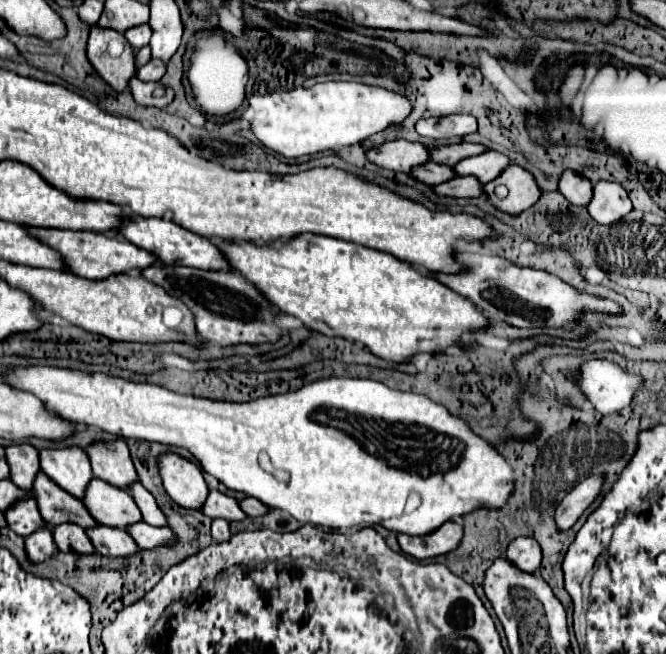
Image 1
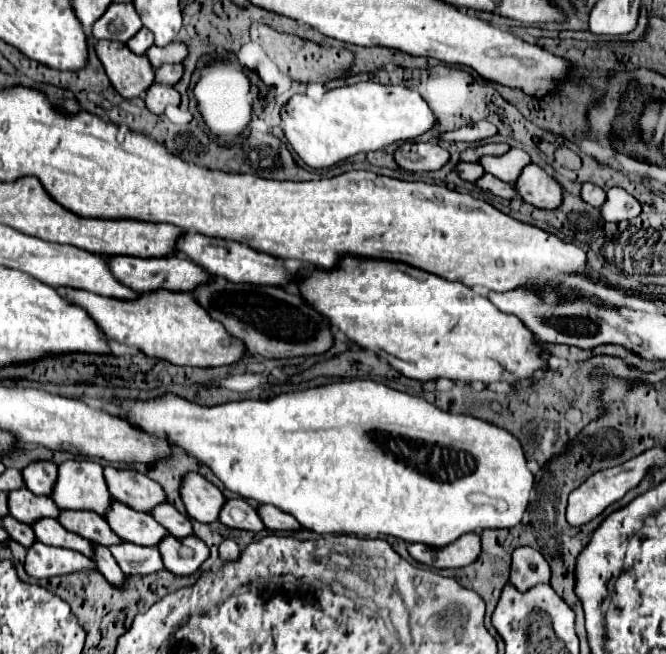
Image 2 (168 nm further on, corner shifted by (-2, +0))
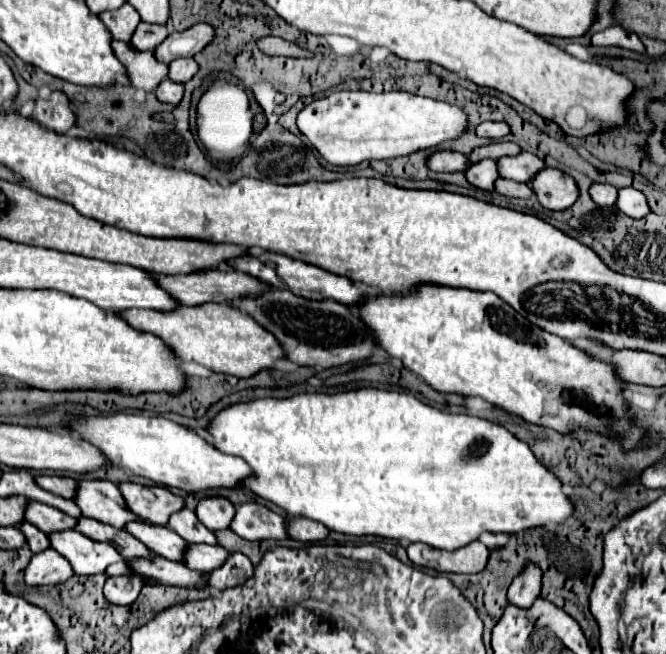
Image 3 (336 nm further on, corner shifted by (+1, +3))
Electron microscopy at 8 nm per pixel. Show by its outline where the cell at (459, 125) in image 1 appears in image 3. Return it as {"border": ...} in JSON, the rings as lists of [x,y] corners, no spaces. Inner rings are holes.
{"border":[[[482,122],[482,124],[478,124],[476,134],[482,136],[482,138],[500,140],[500,138],[510,134],[510,126],[506,122]]]}

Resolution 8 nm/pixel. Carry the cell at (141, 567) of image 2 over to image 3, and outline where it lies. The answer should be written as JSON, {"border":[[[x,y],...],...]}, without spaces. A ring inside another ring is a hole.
{"border":[[[154,556],[152,562],[130,562],[132,570],[138,574],[150,576],[164,586],[182,586],[182,588],[206,588],[208,586],[208,572],[190,570],[188,566],[176,566],[176,562],[168,562],[166,558]]]}

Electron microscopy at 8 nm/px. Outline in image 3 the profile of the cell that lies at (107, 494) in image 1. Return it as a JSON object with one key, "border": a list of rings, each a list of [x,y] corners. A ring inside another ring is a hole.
{"border":[[[132,522],[132,526],[126,526],[124,530],[130,530],[132,536],[140,538],[150,550],[162,558],[168,558],[172,562],[184,562],[184,552],[188,550],[188,542],[180,538],[174,530],[152,526],[150,522]]]}

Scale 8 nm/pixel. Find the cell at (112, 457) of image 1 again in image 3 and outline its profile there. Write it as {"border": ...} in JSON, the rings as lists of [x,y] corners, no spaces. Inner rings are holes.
{"border":[[[124,482],[120,492],[128,508],[154,526],[168,526],[168,518],[184,508],[184,498],[162,486],[140,486]]]}

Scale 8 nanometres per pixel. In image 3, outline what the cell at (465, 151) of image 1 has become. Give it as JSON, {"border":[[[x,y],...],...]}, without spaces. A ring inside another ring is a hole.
{"border":[[[492,142],[488,146],[482,146],[482,148],[476,148],[472,154],[470,154],[470,162],[476,164],[480,160],[486,160],[486,158],[492,158],[492,160],[500,160],[502,156],[516,156],[520,154],[520,146],[514,144],[514,142]]]}

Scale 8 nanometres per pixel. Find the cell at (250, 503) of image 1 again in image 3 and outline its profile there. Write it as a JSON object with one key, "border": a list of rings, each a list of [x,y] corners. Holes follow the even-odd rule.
{"border":[[[288,518],[288,532],[294,540],[302,542],[322,542],[330,534],[324,524],[308,518]]]}

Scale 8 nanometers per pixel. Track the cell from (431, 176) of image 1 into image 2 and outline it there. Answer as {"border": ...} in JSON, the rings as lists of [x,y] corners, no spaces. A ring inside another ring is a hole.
{"border":[[[457,163],[455,165],[455,173],[463,179],[463,181],[475,181],[475,179],[479,179],[485,171],[483,171],[483,167],[479,165],[479,163]]]}

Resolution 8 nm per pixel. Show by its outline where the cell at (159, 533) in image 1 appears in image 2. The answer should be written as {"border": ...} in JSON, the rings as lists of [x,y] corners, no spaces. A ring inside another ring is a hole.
{"border":[[[167,535],[163,537],[163,541],[157,543],[157,549],[161,553],[165,567],[171,569],[175,575],[191,575],[209,557],[207,545],[195,535],[183,539]]]}

